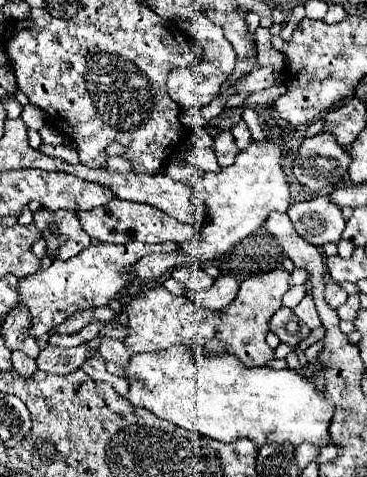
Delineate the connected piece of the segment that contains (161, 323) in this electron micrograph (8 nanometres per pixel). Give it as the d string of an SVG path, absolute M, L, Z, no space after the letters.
M276 267L272 271L248 277L240 283L238 299L224 311L208 311L204 307L196 307L186 297L176 297L168 293L162 285L146 289L136 295L128 307L128 325L130 335L126 339L110 339L102 337L100 355L106 359L106 369L112 375L124 377L124 367L128 359L136 353L154 353L162 349L176 347L180 343L190 345L194 351L224 351L236 355L244 365L258 367L274 359L274 351L266 345L268 321L282 307L282 295L290 289L290 271L284 267Z

